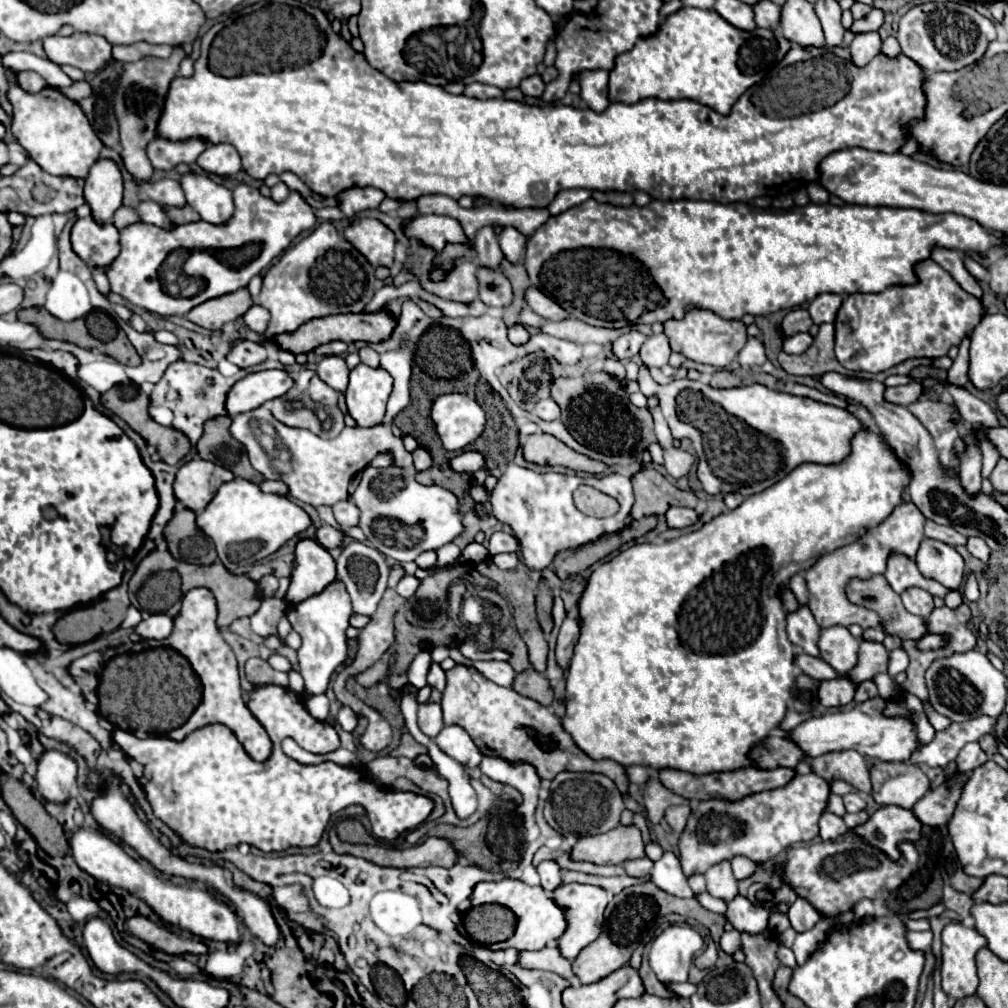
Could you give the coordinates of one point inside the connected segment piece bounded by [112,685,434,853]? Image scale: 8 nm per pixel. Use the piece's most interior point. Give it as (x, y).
(207, 788)

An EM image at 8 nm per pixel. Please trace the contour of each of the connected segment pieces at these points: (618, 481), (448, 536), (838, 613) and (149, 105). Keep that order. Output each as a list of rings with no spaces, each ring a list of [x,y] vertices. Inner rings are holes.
[[[508,463],[504,475],[498,479],[496,487],[490,493],[492,515],[498,521],[510,525],[514,537],[520,543],[524,563],[534,571],[544,571],[546,567],[550,567],[558,551],[576,549],[584,543],[596,541],[598,537],[604,535],[604,531],[616,533],[624,529],[626,517],[630,515],[630,507],[634,501],[630,479],[624,475],[612,473],[598,479],[592,475],[578,477],[578,475],[564,475],[564,473],[536,473],[532,469],[518,467],[516,463]],[[582,483],[588,483],[606,495],[614,495],[614,499],[620,503],[620,511],[614,517],[606,517],[606,519],[596,519],[580,513],[572,501],[572,493]]]
[[[366,467],[362,473],[362,481],[360,481],[356,493],[352,495],[352,501],[360,509],[360,529],[364,531],[364,535],[368,537],[372,547],[376,547],[386,557],[396,559],[398,563],[414,561],[422,551],[438,549],[438,547],[454,541],[458,535],[464,533],[462,515],[458,513],[458,509],[460,509],[458,497],[440,485],[428,485],[428,487],[420,485],[414,479],[414,475],[410,475],[410,471],[404,471],[398,467],[388,467],[388,469]],[[376,491],[382,493],[382,497]],[[378,517],[398,519],[400,523],[404,523],[408,527],[420,525],[422,537],[412,539],[412,541],[394,541],[394,545],[386,545],[386,543],[378,541],[376,533],[372,531],[372,521]],[[404,543],[410,543],[410,545],[404,545]]]
[[[906,501],[906,503],[898,505],[884,523],[868,529],[862,539],[858,539],[856,543],[844,545],[828,555],[822,555],[810,569],[806,569],[804,579],[806,579],[808,591],[810,591],[808,607],[814,613],[818,625],[822,625],[822,627],[832,627],[832,625],[848,627],[852,623],[858,623],[862,629],[878,627],[878,615],[866,607],[852,605],[844,595],[844,587],[846,587],[848,579],[852,579],[852,577],[868,579],[876,573],[884,573],[886,571],[886,557],[890,557],[892,553],[906,555],[906,557],[915,560],[920,541],[924,539],[924,533],[922,533],[924,521],[926,519],[918,511],[918,507],[912,501]]]
[[[176,47],[168,59],[146,57],[136,63],[126,63],[124,71],[118,79],[116,91],[112,91],[112,99],[116,99],[116,121],[120,127],[120,143],[122,143],[122,159],[126,169],[134,175],[138,183],[144,183],[152,175],[152,165],[144,153],[146,143],[150,143],[158,135],[158,121],[164,111],[168,87],[172,79],[178,75],[180,61],[186,57],[182,47]]]

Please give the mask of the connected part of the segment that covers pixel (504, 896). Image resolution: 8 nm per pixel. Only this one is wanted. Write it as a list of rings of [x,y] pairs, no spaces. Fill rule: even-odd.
[[[506,877],[502,881],[478,883],[472,893],[472,905],[476,905],[476,903],[504,903],[504,907],[512,907],[512,911],[518,919],[514,939],[508,939],[508,943],[496,943],[494,949],[508,949],[508,947],[514,947],[518,951],[544,949],[548,945],[548,941],[556,941],[560,935],[564,935],[564,927],[568,925],[566,911],[562,907],[558,907],[556,901],[542,887],[532,887],[518,879]]]

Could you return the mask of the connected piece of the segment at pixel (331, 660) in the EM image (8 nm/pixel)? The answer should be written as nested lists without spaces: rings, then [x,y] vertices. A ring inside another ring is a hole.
[[[336,579],[332,581],[322,593],[308,597],[306,601],[292,605],[288,609],[288,619],[292,623],[292,629],[302,635],[302,647],[298,649],[298,671],[306,681],[306,693],[308,695],[320,695],[328,689],[331,675],[340,667],[348,657],[348,619],[352,615],[350,597],[346,593],[346,587]]]

